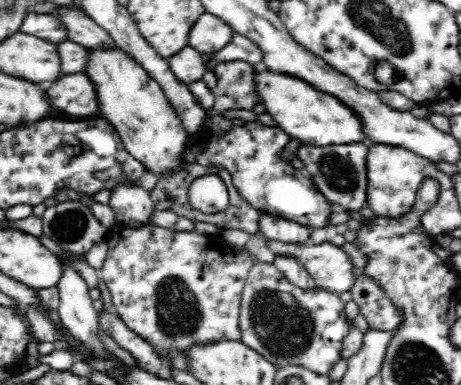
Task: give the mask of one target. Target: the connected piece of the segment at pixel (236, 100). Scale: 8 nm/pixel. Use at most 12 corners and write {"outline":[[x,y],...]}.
{"outline":[[242,59],[214,66],[215,113],[254,111],[263,104]]}

